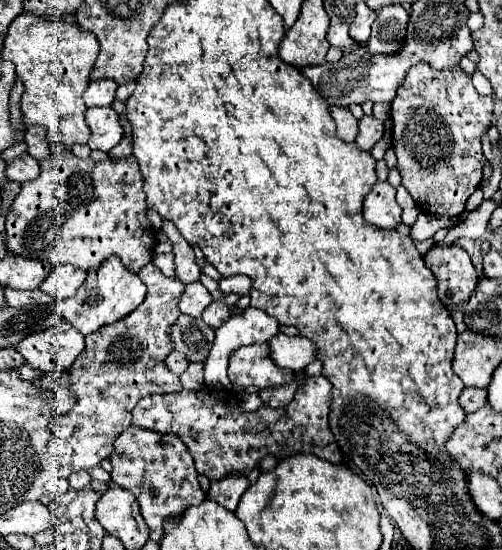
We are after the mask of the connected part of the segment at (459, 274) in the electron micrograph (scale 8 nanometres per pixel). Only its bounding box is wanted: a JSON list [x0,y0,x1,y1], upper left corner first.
[423,246,479,306]

